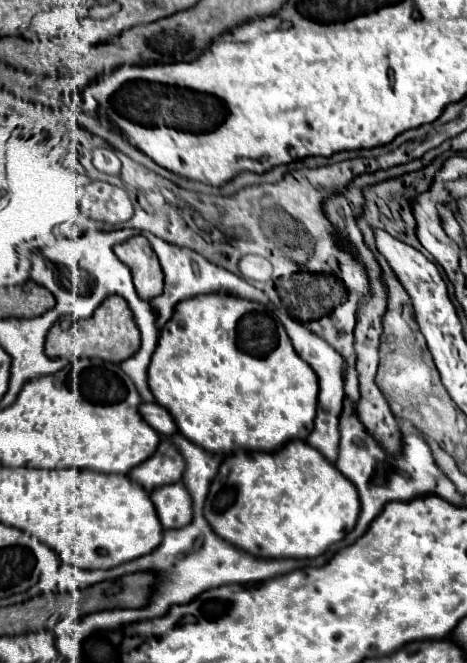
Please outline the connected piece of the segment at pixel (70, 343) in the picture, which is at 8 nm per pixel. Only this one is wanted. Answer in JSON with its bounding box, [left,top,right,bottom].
[46,296,140,364]

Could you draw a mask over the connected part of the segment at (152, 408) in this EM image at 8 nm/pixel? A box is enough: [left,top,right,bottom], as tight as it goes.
[140,402,178,436]

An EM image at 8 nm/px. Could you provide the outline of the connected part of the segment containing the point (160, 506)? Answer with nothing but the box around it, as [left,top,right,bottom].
[150,482,192,530]

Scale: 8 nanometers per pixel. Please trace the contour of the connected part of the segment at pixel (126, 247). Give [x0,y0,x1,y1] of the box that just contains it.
[114,234,164,300]

